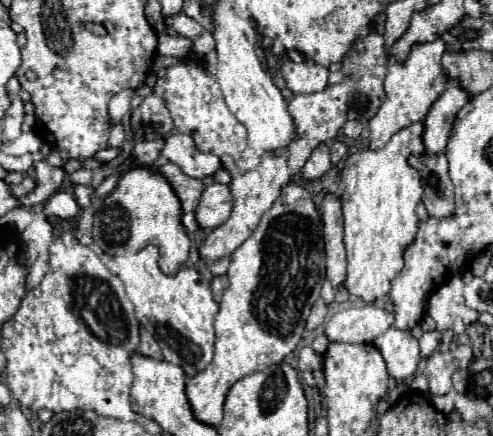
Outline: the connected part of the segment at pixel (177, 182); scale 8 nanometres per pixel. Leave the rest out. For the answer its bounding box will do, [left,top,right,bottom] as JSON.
[152,161,202,213]

